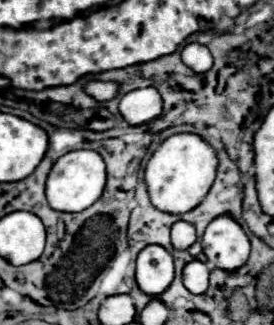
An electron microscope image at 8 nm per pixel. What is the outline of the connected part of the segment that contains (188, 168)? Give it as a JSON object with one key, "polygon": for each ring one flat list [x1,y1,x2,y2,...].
{"polygon":[[174,134,166,138,146,164,144,182,152,204,160,212,168,214,184,214,196,208,216,178,216,166,218,158,214,148,206,144,198,134]]}

